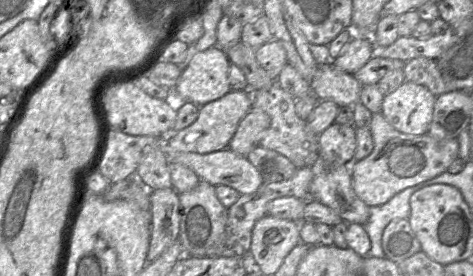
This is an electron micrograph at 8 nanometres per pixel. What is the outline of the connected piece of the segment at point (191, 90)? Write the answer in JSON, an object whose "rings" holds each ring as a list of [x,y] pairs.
{"rings":[[[217,45],[197,53],[182,71],[171,94],[198,106],[222,98],[231,90],[229,64],[226,51]]]}

